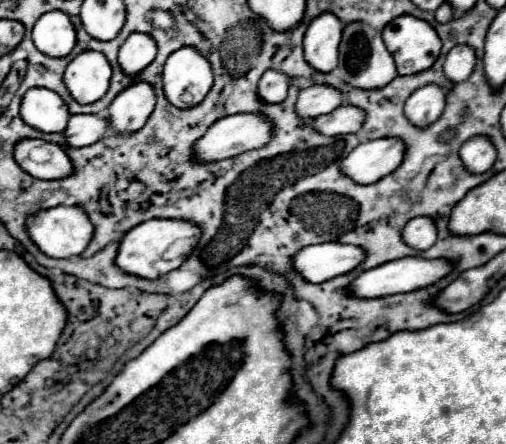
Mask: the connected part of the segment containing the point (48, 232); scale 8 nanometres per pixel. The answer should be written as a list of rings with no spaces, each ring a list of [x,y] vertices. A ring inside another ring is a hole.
[[[55,206],[55,208],[39,210],[37,214],[27,218],[25,228],[29,238],[37,244],[37,248],[49,258],[79,256],[93,238],[93,224],[89,222],[89,216],[77,206]]]

